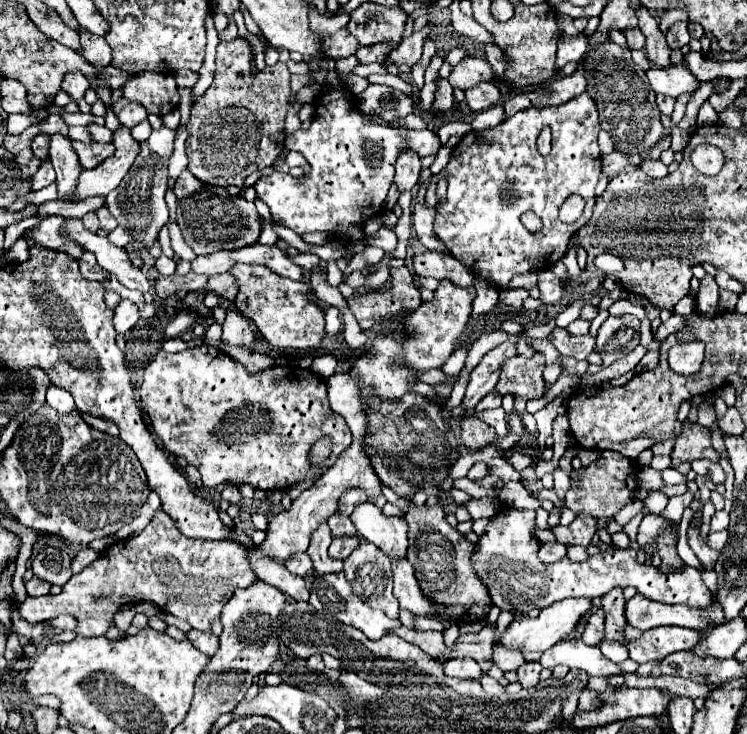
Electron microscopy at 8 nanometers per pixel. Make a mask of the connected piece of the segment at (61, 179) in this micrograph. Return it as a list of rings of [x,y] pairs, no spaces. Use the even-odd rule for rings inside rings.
[[[53,135],[51,137],[49,159],[51,159],[53,169],[57,173],[59,199],[75,201],[75,187],[77,187],[81,167],[79,167],[75,151],[71,147],[71,141],[65,139],[63,135]]]

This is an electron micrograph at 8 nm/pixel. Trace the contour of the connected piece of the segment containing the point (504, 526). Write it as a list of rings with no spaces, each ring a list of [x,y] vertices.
[[[501,511],[487,523],[479,543],[475,545],[475,555],[471,555],[475,575],[483,579],[493,605],[497,605],[501,611],[525,615],[533,607],[545,609],[565,597],[601,597],[615,587],[635,587],[637,593],[645,595],[647,599],[657,599],[657,602],[665,604],[709,607],[713,603],[713,595],[705,587],[697,569],[683,567],[683,571],[677,575],[663,575],[651,563],[637,563],[637,553],[633,549],[599,551],[585,561],[571,561],[569,557],[563,557],[557,563],[545,565],[537,555],[541,543],[535,529],[535,511]]]

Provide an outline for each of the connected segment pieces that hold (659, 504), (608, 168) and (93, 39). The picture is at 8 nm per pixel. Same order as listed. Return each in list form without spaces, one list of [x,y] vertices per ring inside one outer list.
[[[653,491],[653,493],[649,493],[649,497],[643,501],[643,503],[645,503],[643,513],[661,513],[661,511],[665,509],[667,501],[669,501],[669,499],[667,499],[663,493]]]
[[[613,151],[613,153],[609,153],[609,155],[603,157],[603,171],[605,171],[609,177],[621,173],[621,171],[623,171],[625,167],[629,167],[629,165],[631,165],[631,163],[629,163],[629,157],[627,157],[625,153],[621,153],[621,151]]]
[[[79,29],[79,37],[83,45],[83,57],[95,67],[95,71],[101,71],[101,67],[111,65],[111,47],[103,37],[97,37],[87,29]]]

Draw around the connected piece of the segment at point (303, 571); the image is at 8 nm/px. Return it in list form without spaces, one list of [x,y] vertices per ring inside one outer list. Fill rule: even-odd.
[[[299,553],[299,555],[293,555],[293,557],[285,563],[285,567],[287,567],[291,573],[303,577],[303,575],[307,575],[307,573],[311,571],[311,559],[309,559],[307,553]]]

